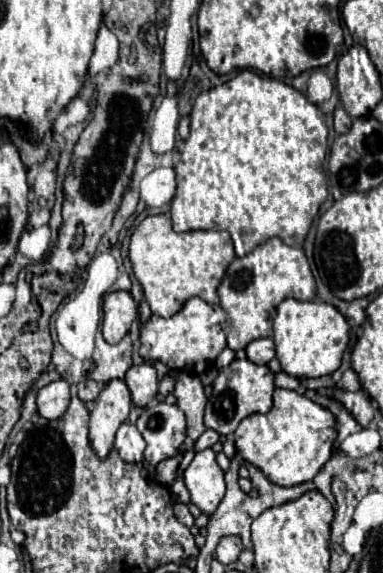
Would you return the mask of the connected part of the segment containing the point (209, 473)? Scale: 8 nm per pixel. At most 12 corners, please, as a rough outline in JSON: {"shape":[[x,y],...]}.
{"shape":[[212,449],[184,471],[192,503],[212,515],[224,497],[224,471]]}

